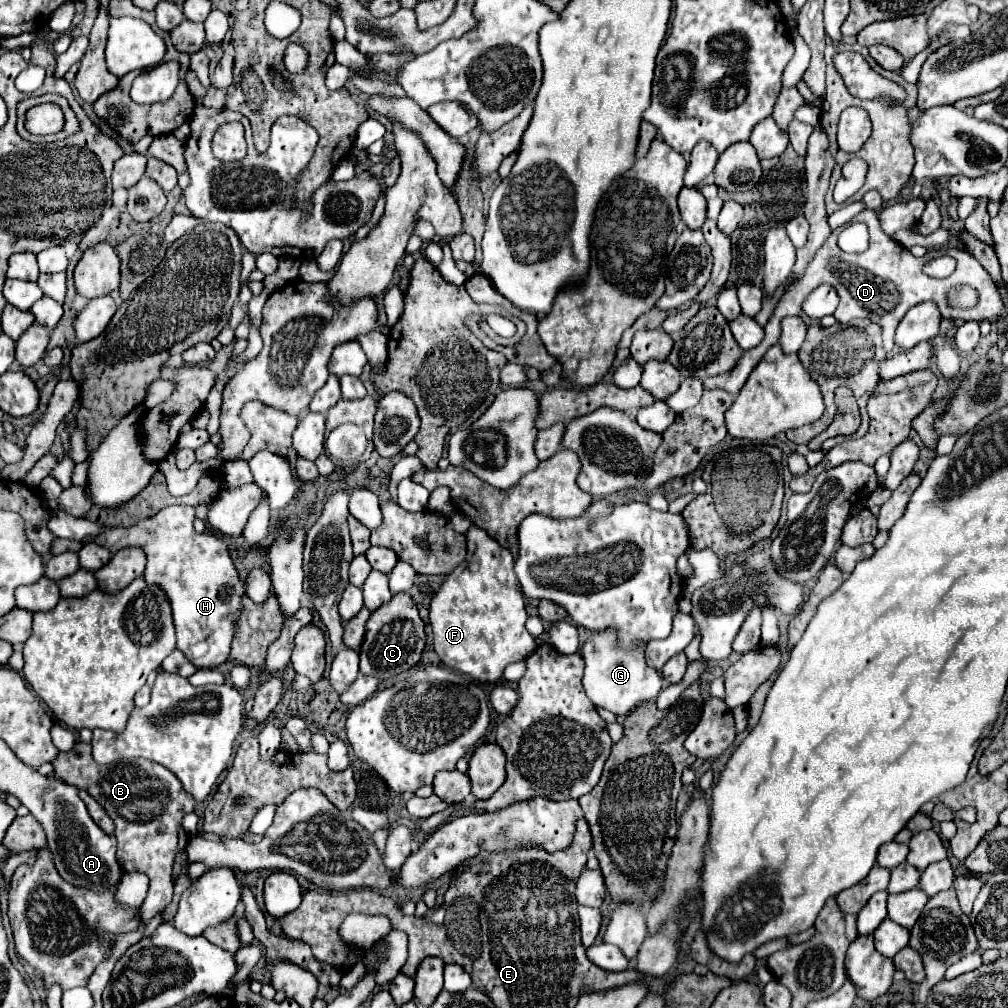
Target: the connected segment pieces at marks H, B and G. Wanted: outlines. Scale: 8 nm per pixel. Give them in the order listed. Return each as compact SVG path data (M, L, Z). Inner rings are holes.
M166 506L156 516L142 520L140 524L132 528L106 528L100 534L86 536L82 540L82 544L88 544L88 542L96 542L108 548L112 554L118 552L120 548L140 548L148 558L144 580L148 580L148 584L156 584L158 588L164 588L164 594L168 596L172 604L172 620L176 626L176 640L178 640L176 648L182 650L184 656L196 668L218 668L220 664L228 660L230 642L234 640L234 634L236 634L236 620L240 618L240 612L244 610L242 596L246 594L246 590L230 558L228 544L214 534L208 534L208 532L198 534L194 530L194 508L192 506Z
M76 742L70 752L60 752L52 766L60 780L88 790L114 820L120 868L124 872L144 872L150 878L150 890L140 908L140 916L146 924L172 902L172 864L176 854L188 844L182 818L194 810L196 802L180 788L180 782L168 768L142 758L98 766L92 760L90 744Z
M594 632L582 648L582 656L586 660L584 670L584 690L588 698L598 706L606 708L618 716L630 714L638 704L654 700L662 690L662 676L658 672L650 672L650 666L644 658L644 648L622 650L616 646L616 632Z

